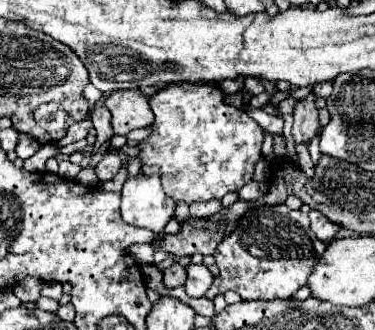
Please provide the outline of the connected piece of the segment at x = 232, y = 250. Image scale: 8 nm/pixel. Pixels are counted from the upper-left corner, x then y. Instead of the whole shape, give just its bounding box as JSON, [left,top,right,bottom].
[205,205,325,301]

